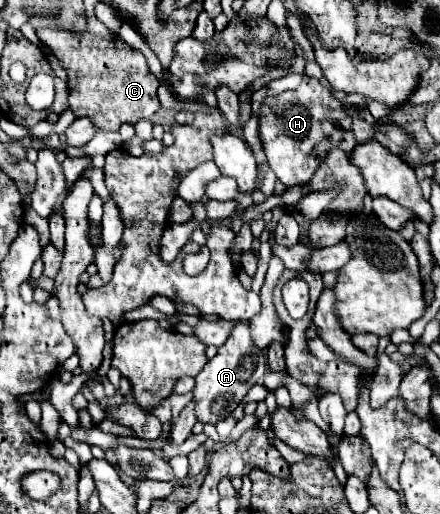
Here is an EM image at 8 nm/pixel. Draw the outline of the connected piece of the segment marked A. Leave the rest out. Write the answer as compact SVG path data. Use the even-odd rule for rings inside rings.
M238 322L232 330L228 342L218 348L218 354L202 368L202 372L196 376L194 386L194 414L198 422L202 424L216 424L230 416L230 412L242 402L242 398L248 394L248 390L266 374L266 352L258 346L254 346L250 338L250 326L246 322Z

